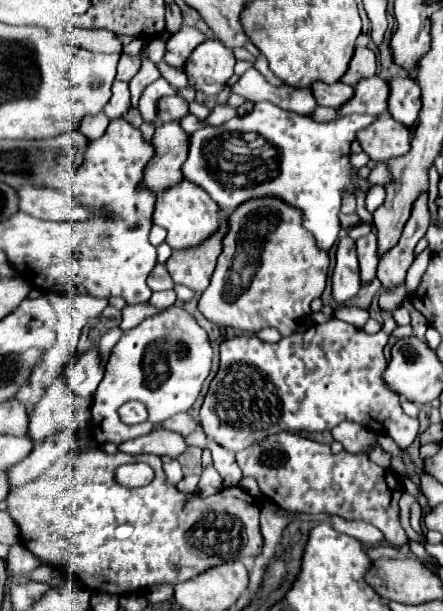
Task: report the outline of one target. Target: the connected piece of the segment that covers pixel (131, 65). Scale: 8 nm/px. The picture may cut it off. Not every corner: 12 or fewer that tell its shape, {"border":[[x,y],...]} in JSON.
{"border":[[121,53],[117,79],[131,81],[141,67],[141,55]]}

